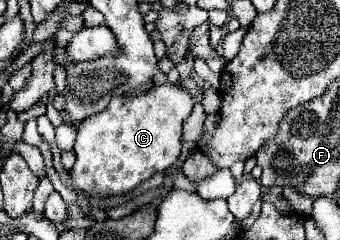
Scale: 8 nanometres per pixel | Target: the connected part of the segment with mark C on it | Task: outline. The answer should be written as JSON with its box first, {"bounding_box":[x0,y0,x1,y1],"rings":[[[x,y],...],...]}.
{"bounding_box":[71,84,191,196],"rings":[[[159,84],[151,90],[117,96],[109,106],[79,124],[75,140],[75,166],[71,170],[73,184],[83,190],[95,190],[105,196],[121,196],[149,180],[157,172],[169,170],[181,152],[181,128],[191,116],[191,94],[173,84]]]}

